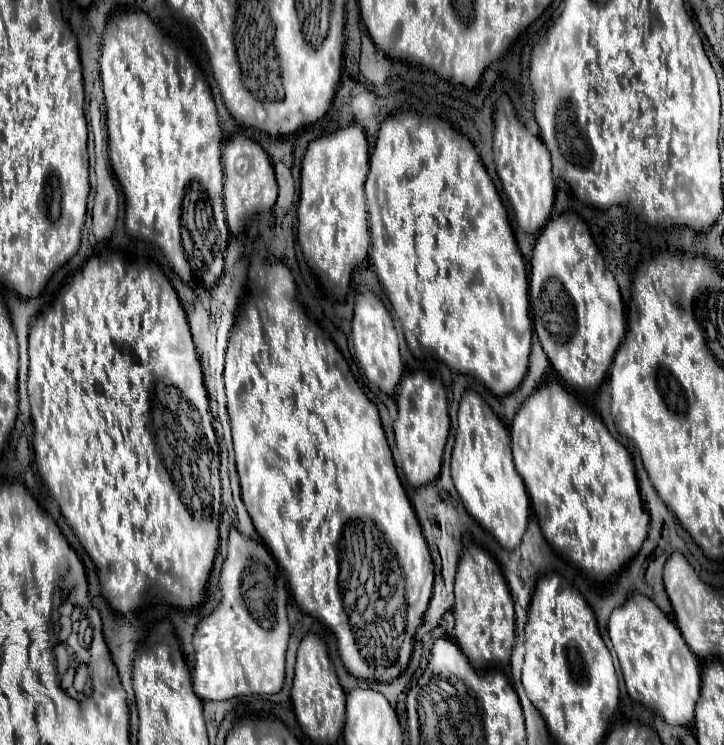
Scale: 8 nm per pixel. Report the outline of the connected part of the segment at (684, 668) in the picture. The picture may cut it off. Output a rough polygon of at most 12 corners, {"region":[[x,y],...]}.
{"region":[[633,592],[609,638],[627,692],[689,726],[699,660],[679,628]]}

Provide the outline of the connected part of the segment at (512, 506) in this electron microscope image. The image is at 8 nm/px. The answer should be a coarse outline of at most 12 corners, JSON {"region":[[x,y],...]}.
{"region":[[475,390],[451,476],[467,512],[513,550],[531,500],[509,430]]}

